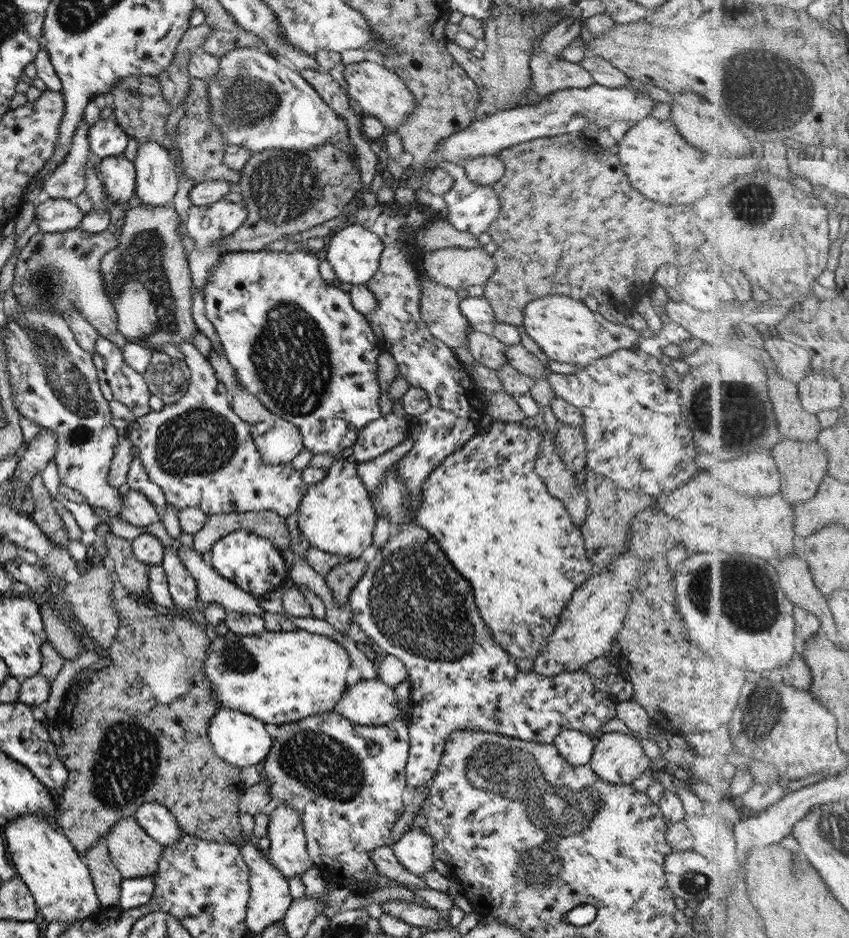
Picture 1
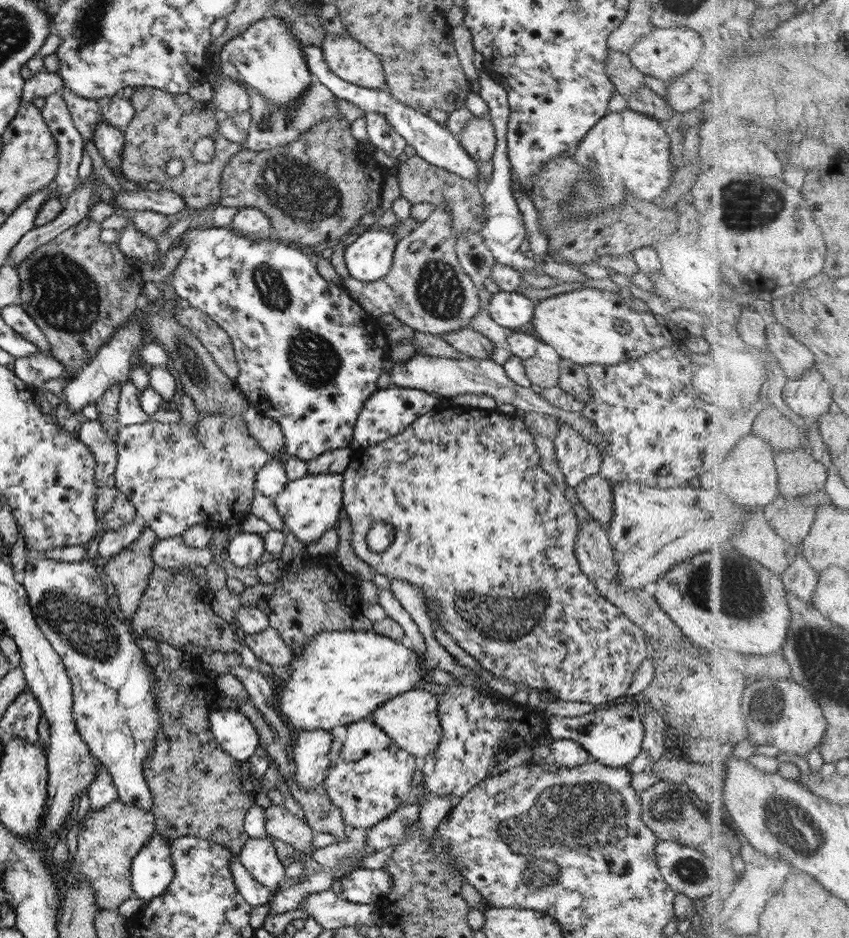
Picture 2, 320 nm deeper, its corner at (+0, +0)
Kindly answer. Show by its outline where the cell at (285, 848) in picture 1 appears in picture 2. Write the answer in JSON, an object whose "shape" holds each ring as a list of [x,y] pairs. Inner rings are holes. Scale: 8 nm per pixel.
{"shape":[[[323,729],[295,733],[289,760],[298,787],[312,789],[323,784],[329,767],[327,752],[331,748],[332,738],[330,731]]]}

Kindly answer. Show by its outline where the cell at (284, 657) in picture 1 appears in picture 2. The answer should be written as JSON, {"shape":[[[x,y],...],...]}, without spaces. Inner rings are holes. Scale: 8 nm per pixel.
{"shape":[[[331,630],[325,632],[318,632],[314,634],[312,640],[307,644],[304,644],[304,649],[298,654],[293,654],[291,662],[289,663],[287,673],[289,677],[283,682],[278,681],[275,688],[275,709],[280,712],[282,719],[286,725],[293,727],[296,732],[300,731],[310,731],[315,729],[323,729],[324,731],[329,731],[337,724],[342,724],[344,726],[351,724],[355,721],[361,721],[362,718],[367,718],[367,716],[372,716],[377,707],[387,703],[389,699],[393,698],[396,694],[401,694],[402,692],[407,692],[412,688],[415,689],[417,682],[423,680],[423,668],[420,663],[420,654],[415,651],[409,650],[409,647],[401,645],[399,642],[392,641],[391,638],[383,636],[382,634],[377,634],[375,631],[370,630],[359,630],[359,631],[343,631],[343,630]]]}

